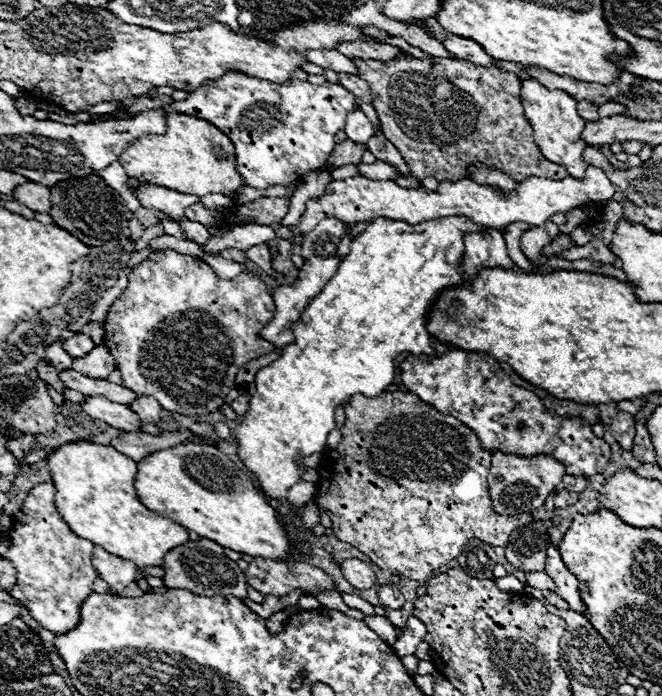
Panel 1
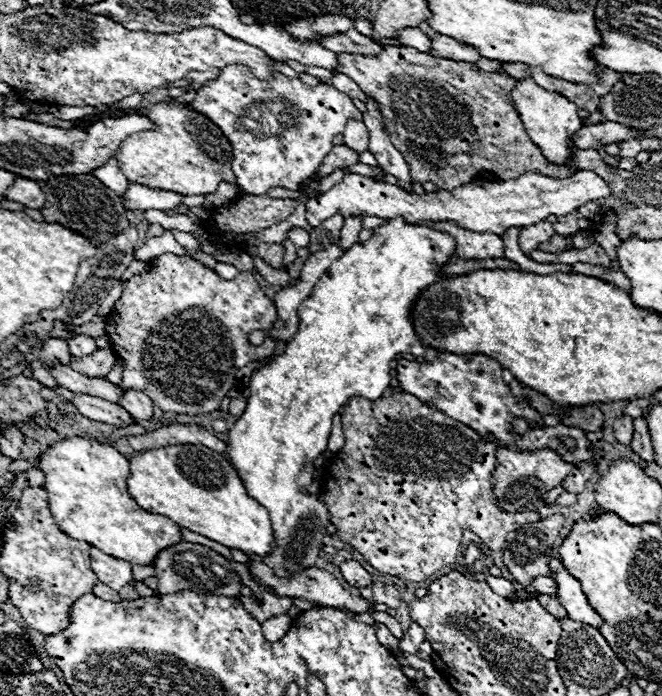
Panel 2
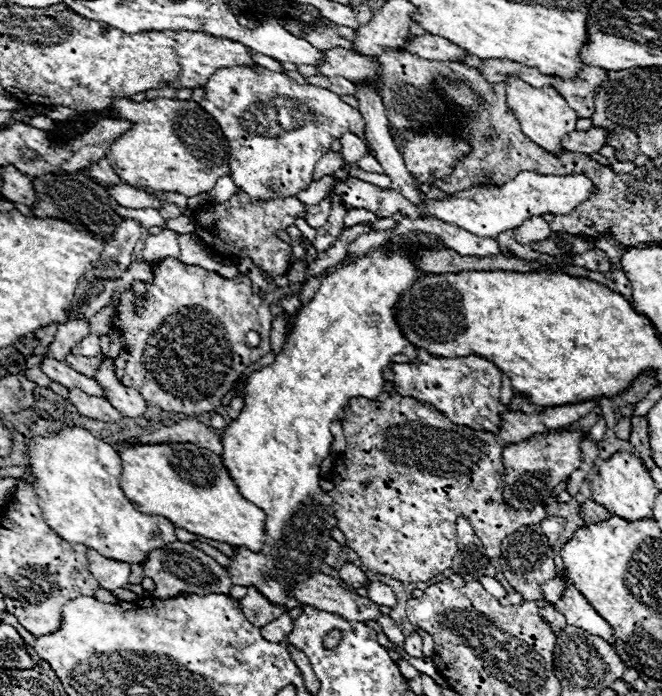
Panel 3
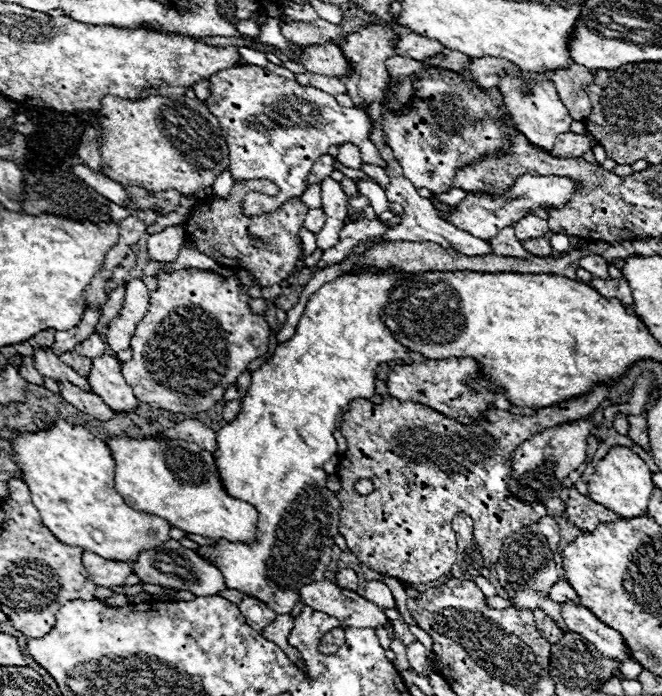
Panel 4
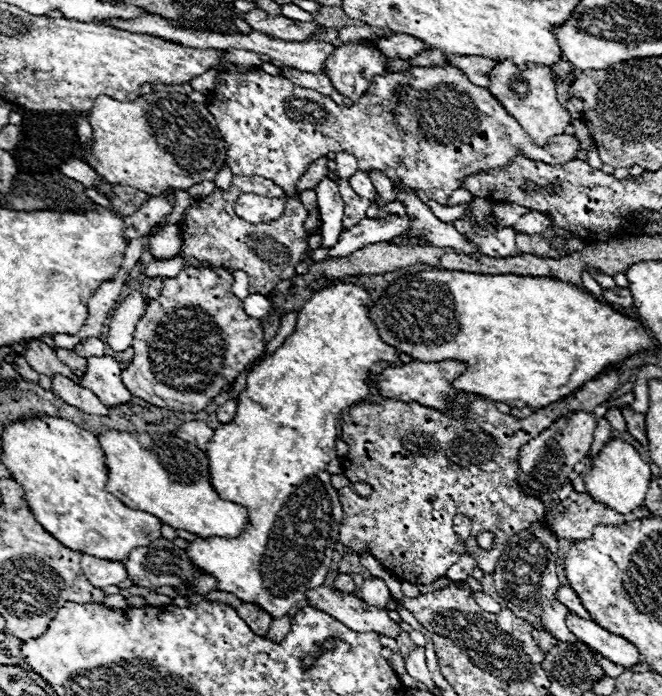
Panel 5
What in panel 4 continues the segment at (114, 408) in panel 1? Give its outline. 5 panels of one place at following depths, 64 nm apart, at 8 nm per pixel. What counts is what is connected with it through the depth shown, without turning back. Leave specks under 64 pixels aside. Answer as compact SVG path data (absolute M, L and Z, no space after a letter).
M60 380L60 396L68 402L72 402L72 406L76 406L78 410L94 416L94 418L112 418L114 412L110 406L104 404L104 400L100 396L96 396L94 392L84 392L82 388L74 386L72 382Z

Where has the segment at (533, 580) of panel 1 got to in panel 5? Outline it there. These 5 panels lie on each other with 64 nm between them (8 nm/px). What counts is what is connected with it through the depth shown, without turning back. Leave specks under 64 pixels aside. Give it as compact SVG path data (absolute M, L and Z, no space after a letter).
M562 586L562 588L558 590L558 598L560 598L560 602L564 602L564 606L568 606L568 610L570 610L570 612L578 614L580 618L592 620L590 612L588 612L588 610L582 606L582 602L580 602L578 594L576 594L576 592L574 592L570 586Z

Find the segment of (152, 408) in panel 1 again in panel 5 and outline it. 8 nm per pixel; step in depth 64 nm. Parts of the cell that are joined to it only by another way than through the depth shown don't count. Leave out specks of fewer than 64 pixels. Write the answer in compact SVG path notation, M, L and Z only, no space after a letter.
M92 356L88 358L86 372L80 378L82 386L88 386L106 406L126 404L130 400L130 392L124 388L120 378L118 360L112 356Z

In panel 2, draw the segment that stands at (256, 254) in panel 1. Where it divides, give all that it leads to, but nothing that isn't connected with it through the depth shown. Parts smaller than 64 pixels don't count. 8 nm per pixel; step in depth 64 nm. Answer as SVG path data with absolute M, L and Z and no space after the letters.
M254 258L254 264L256 264L260 276L262 276L266 282L270 282L270 284L280 284L280 286L288 286L290 284L290 276L288 276L286 270L274 270L274 268L270 268L270 266L268 266L264 260L260 260L260 258Z

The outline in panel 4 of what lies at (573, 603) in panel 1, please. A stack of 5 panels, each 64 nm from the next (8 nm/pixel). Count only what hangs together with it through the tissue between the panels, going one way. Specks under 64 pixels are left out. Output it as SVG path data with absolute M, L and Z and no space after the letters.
M562 604L562 606L564 606L564 622L572 632L592 642L608 658L614 658L618 662L630 660L628 646L624 638L616 634L616 630L600 624L600 620L594 614L590 614L590 610L586 610L584 606L574 604Z

